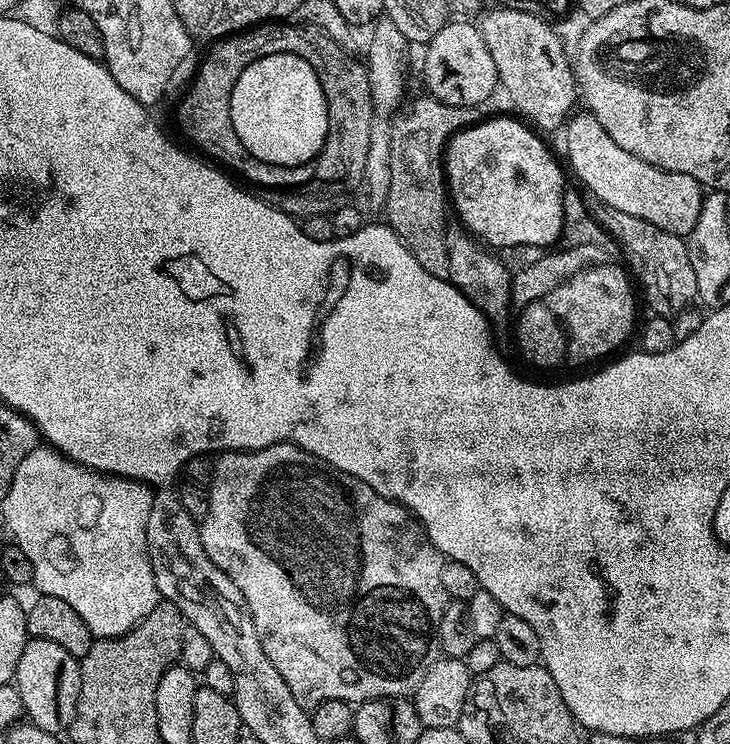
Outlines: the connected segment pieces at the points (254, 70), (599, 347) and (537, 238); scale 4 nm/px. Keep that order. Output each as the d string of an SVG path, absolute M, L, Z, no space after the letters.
M266 54L250 62L250 66L238 74L238 82L234 82L230 118L234 122L234 134L238 134L242 146L246 146L254 158L276 166L312 164L322 150L327 134L326 98L319 85L319 71L310 66L306 58L298 58L298 54Z
M598 262L592 268L583 268L578 274L574 274L566 282L554 286L546 298L550 311L554 313L561 324L572 324L572 329L567 332L567 359L576 364L588 364L599 356L611 357L615 348L620 348L628 340L628 335L637 327L636 324L636 296L632 293L633 281L629 273L619 263L604 264Z
M515 115L494 116L460 129L444 149L444 178L451 207L460 223L489 249L547 249L552 246L547 244L559 241L564 231L562 198L566 187L565 169L562 164L560 169L551 150L535 136L537 133L523 119Z

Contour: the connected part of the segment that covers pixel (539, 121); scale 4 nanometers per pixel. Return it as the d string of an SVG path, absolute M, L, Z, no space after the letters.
M492 8L479 13L478 27L490 58L494 58L499 87L512 99L515 111L537 129L556 128L577 107L576 73L569 49L564 49L559 34L540 16L520 8Z

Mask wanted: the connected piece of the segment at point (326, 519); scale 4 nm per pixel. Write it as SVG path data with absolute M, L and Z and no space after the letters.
M275 444L274 446L266 446L262 450L254 450L253 452L226 452L216 460L216 469L214 470L214 478L212 483L207 485L206 497L209 504L209 513L206 514L204 521L199 523L202 546L205 547L206 554L210 556L211 562L215 566L230 576L230 581L242 592L245 598L245 604L249 608L250 614L253 616L254 626L257 627L258 637L261 638L262 647L268 658L274 664L278 673L282 674L283 681L290 686L290 691L294 694L294 698L298 700L301 706L307 710L317 708L322 702L327 700L347 700L349 702L363 702L366 700L380 700L383 696L402 696L407 697L409 693L416 689L418 682L422 682L422 678L426 674L426 670L430 665L438 659L438 645L436 642L436 631L438 630L438 618L442 618L442 610L444 605L448 603L448 595L442 590L442 566L445 557L440 555L440 551L432 544L432 539L428 537L428 533L424 531L424 525L408 511L402 504L397 504L394 500L387 500L382 494L378 494L370 486L366 486L366 482L362 482L358 478L354 478L350 474L346 474L342 470L338 470L334 466L330 466L322 458L318 458L314 454L310 454L306 450L302 450L296 444Z

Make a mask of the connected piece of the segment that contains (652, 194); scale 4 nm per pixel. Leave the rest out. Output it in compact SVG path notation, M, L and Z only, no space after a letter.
M587 110L580 111L577 111L567 121L568 133L564 136L565 142L568 143L569 165L567 164L567 167L570 172L570 167L572 167L573 174L581 180L579 183L589 193L592 191L597 196L595 199L599 203L614 206L614 210L623 210L625 214L634 214L634 218L646 218L646 222L650 222L675 236L687 237L698 222L698 214L702 214L702 202L706 195L702 185L694 178L690 178L690 174L662 170L658 166L644 162L642 158L630 154L630 150L622 150L618 146L618 142L614 142L614 138L610 138L610 134L606 134L606 130L602 130L602 122L598 122L598 118L594 118Z

